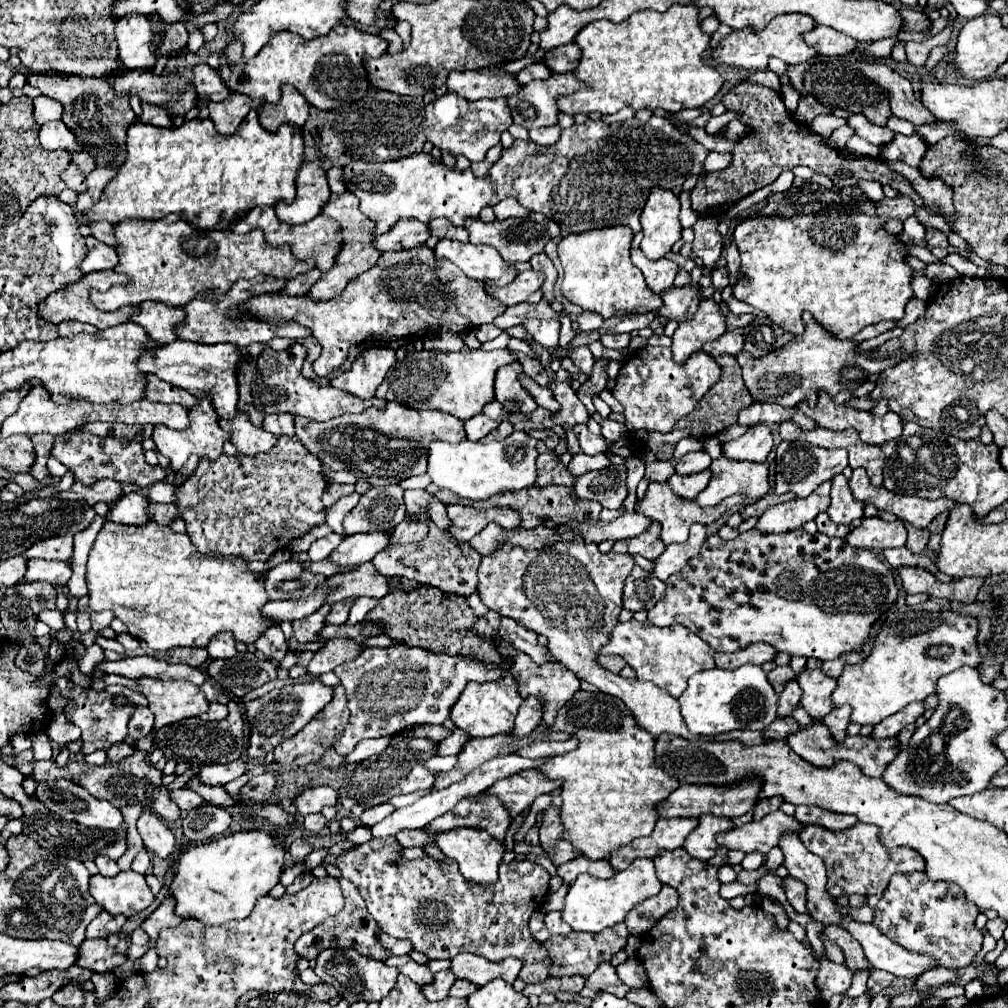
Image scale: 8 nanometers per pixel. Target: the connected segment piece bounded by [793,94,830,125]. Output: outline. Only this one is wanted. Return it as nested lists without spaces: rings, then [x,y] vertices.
[[[808,94],[808,96],[800,98],[800,106],[798,106],[793,116],[798,122],[810,125],[810,122],[812,122],[818,114],[830,114],[830,108],[822,106],[820,102],[816,102],[816,98],[814,98],[812,94]]]

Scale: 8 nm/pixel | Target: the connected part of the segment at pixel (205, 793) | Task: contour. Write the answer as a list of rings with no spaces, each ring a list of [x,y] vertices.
[[[192,778],[192,780],[186,784],[186,788],[198,792],[206,802],[212,802],[212,804],[216,804],[216,806],[224,806],[224,808],[226,808],[226,806],[236,804],[236,800],[232,800],[232,798],[224,792],[222,786],[204,786],[204,784],[198,782],[198,778]]]

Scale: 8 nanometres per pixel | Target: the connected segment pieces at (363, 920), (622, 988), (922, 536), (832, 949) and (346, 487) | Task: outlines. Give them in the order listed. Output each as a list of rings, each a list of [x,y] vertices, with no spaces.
[[[338,878],[338,882],[340,882],[342,892],[344,892],[345,903],[343,910],[337,916],[327,918],[322,924],[316,926],[312,932],[306,932],[304,936],[300,936],[296,940],[296,952],[298,952],[298,956],[302,956],[306,960],[312,960],[324,948],[354,948],[356,952],[362,952],[362,956],[372,958],[372,960],[386,960],[390,956],[410,954],[412,942],[410,940],[392,938],[392,936],[384,934],[380,930],[380,926],[376,924],[376,920],[372,920],[370,912],[366,910],[364,898],[360,896],[358,888],[352,882],[344,880],[344,878]]]
[[[608,962],[608,964],[600,964],[596,968],[596,972],[592,972],[588,978],[586,978],[586,988],[580,992],[580,996],[584,998],[594,998],[596,992],[608,992],[608,994],[614,994],[618,998],[624,998],[626,992],[630,990],[618,976],[616,976],[616,970],[614,966]]]
[[[904,524],[904,528],[908,530],[908,542],[906,542],[906,546],[912,550],[912,552],[916,552],[916,554],[920,554],[924,548],[926,548],[926,544],[928,544],[928,536],[930,536],[930,532],[928,530],[918,530],[918,528],[914,528],[912,524]]]
[[[822,933],[820,934],[820,938],[823,941],[828,958],[836,964],[844,965],[845,957],[844,957],[842,951],[840,950],[840,948],[836,944],[833,944],[832,942],[826,940],[822,936]]]
[[[328,484],[326,492],[324,492],[324,506],[330,508],[330,506],[334,506],[340,498],[350,496],[352,492],[354,492],[354,486],[352,486],[352,484]]]

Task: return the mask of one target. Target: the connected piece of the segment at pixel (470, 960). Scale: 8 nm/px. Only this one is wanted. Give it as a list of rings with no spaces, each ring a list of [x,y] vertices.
[[[460,954],[460,956],[454,956],[450,962],[452,962],[450,970],[458,980],[468,980],[476,986],[484,986],[496,978],[502,978],[508,984],[512,984],[522,968],[522,960],[516,960],[516,958],[490,962],[474,954]]]

